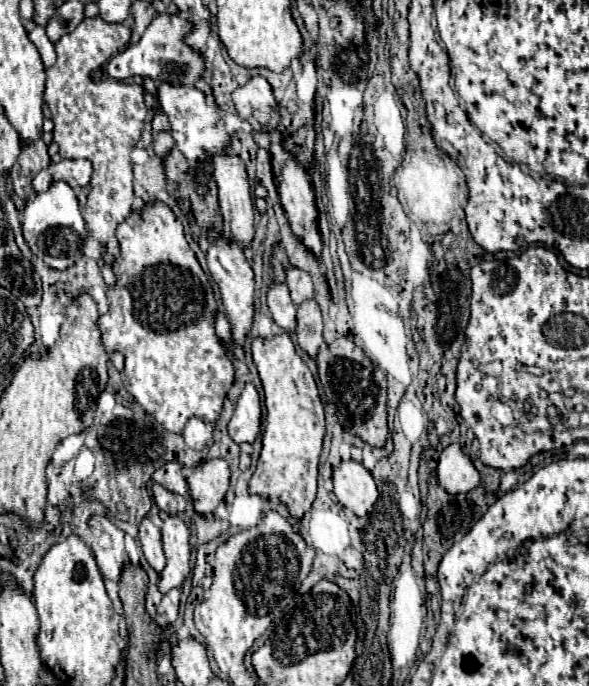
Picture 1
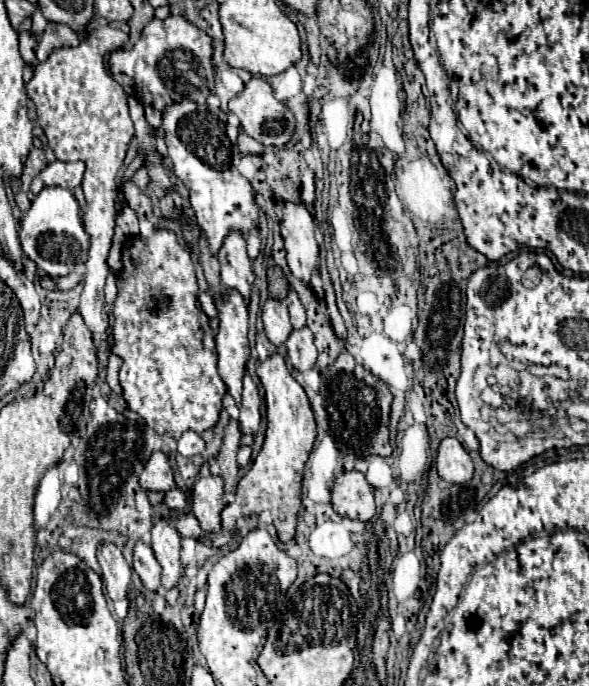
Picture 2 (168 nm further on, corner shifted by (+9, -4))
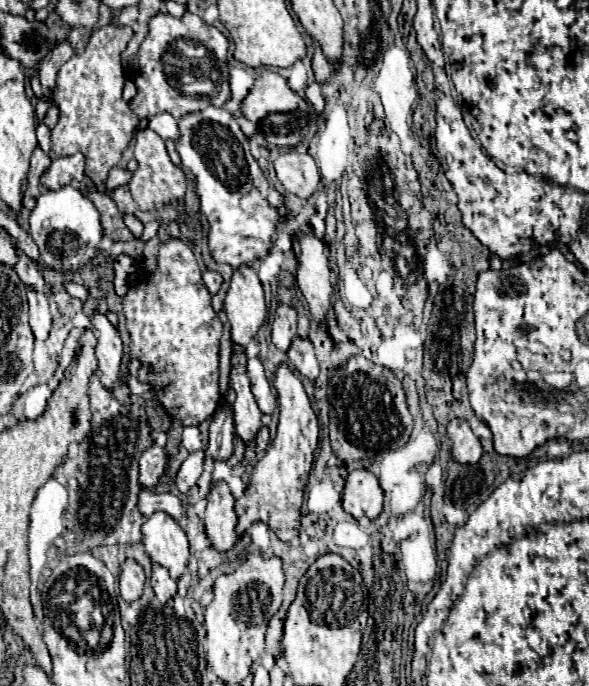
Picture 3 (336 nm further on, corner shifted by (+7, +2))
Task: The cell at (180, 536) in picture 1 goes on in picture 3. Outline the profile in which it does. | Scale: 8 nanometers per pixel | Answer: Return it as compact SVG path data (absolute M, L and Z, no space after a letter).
M166 512L152 514L142 526L142 542L152 562L170 570L170 576L178 580L188 566L188 538L180 524Z

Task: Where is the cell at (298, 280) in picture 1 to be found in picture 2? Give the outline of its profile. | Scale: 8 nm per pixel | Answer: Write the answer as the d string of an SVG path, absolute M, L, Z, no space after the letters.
M294 290L288 292L288 296L286 296L286 304L288 304L288 310L290 310L292 326L294 326L296 330L300 330L302 326L306 326L306 310L304 310L304 306L300 304L300 298L296 296Z

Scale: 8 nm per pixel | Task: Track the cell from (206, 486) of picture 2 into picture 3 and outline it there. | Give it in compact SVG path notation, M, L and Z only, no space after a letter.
M218 480L210 486L208 492L208 504L206 504L206 516L204 526L208 540L212 546L220 552L230 550L238 536L234 532L236 526L236 514L234 514L234 496L230 494L230 488L224 480Z

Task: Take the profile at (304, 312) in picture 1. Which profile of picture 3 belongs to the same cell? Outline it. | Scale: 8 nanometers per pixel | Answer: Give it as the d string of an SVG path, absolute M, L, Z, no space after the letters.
M296 336L288 348L288 360L290 364L306 378L316 380L318 376L318 362L314 356L314 346L310 340L304 340L300 336Z

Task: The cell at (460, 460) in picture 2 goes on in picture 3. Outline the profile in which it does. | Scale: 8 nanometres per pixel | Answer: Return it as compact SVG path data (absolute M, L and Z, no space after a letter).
M450 420L448 438L452 440L452 458L460 464L476 464L482 456L480 440L474 436L466 420Z

